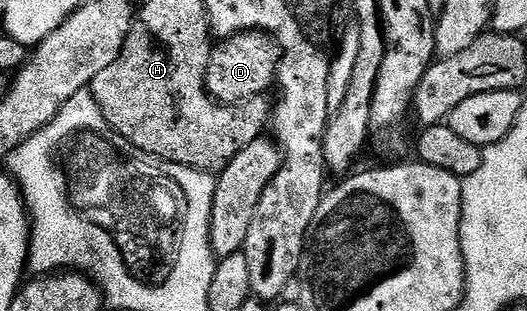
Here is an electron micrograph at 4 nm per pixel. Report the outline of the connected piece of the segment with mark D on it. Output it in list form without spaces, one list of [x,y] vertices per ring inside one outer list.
[[[247,31],[245,33],[235,33],[234,36],[225,38],[219,47],[211,48],[208,67],[206,68],[206,90],[210,92],[215,101],[224,105],[241,105],[251,101],[254,97],[263,96],[269,85],[273,86],[278,73],[278,63],[280,59],[279,49],[272,49],[274,38],[269,33],[261,31]]]

